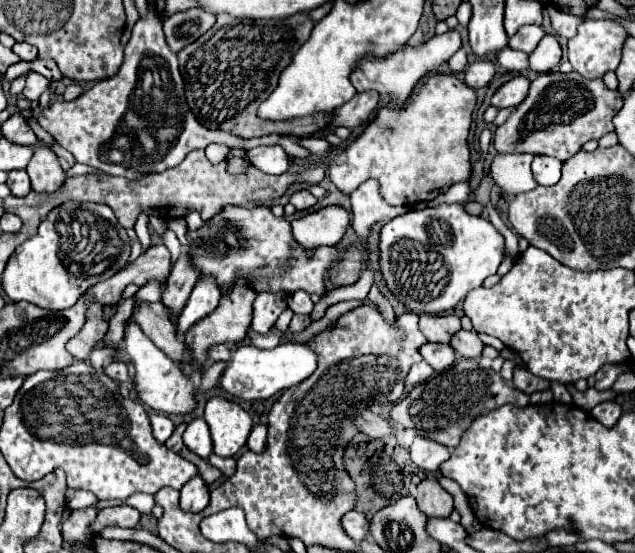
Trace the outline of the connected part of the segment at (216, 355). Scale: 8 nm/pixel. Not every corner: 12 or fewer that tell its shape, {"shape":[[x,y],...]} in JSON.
{"shape":[[215,345],[209,351],[209,361],[231,361],[229,345]]}

